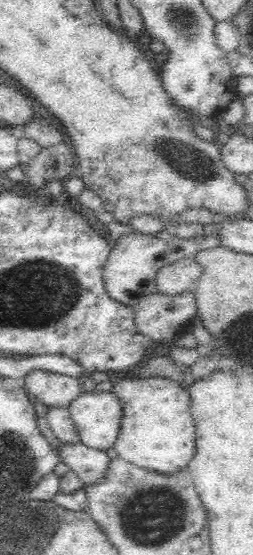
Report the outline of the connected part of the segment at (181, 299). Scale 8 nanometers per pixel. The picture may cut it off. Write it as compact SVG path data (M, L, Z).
M185 288L178 294L159 290L145 295L135 306L134 322L137 333L149 336L155 343L170 341L184 322L197 316L194 289Z

